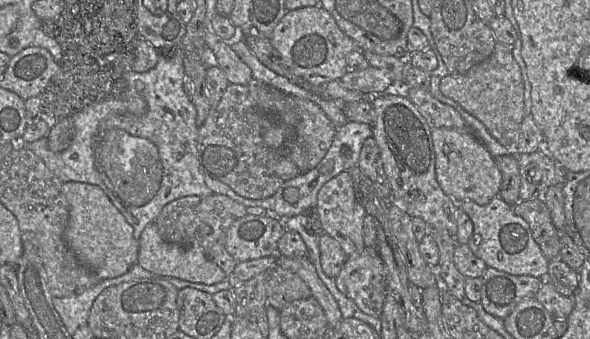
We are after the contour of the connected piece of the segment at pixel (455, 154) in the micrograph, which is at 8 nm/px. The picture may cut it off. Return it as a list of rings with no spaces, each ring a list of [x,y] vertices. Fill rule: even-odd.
[[[434,128],[431,138],[435,153],[435,175],[442,191],[452,200],[472,200],[486,205],[493,197],[499,196],[501,172],[494,157],[472,133],[463,133],[451,128]]]

